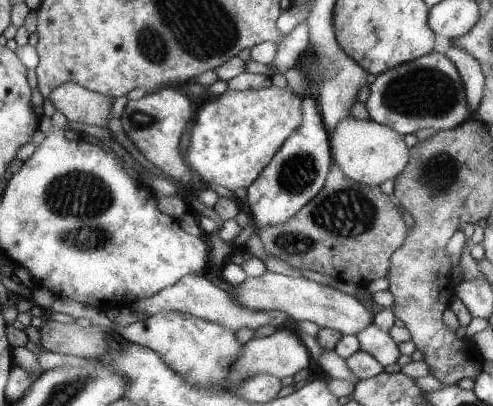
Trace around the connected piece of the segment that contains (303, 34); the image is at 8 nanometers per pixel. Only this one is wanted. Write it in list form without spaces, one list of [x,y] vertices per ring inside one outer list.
[[[307,22],[296,25],[277,45],[275,59],[270,64],[277,69],[277,72],[270,77],[279,73],[288,75],[291,66],[298,65],[299,59],[310,49],[310,33]]]

